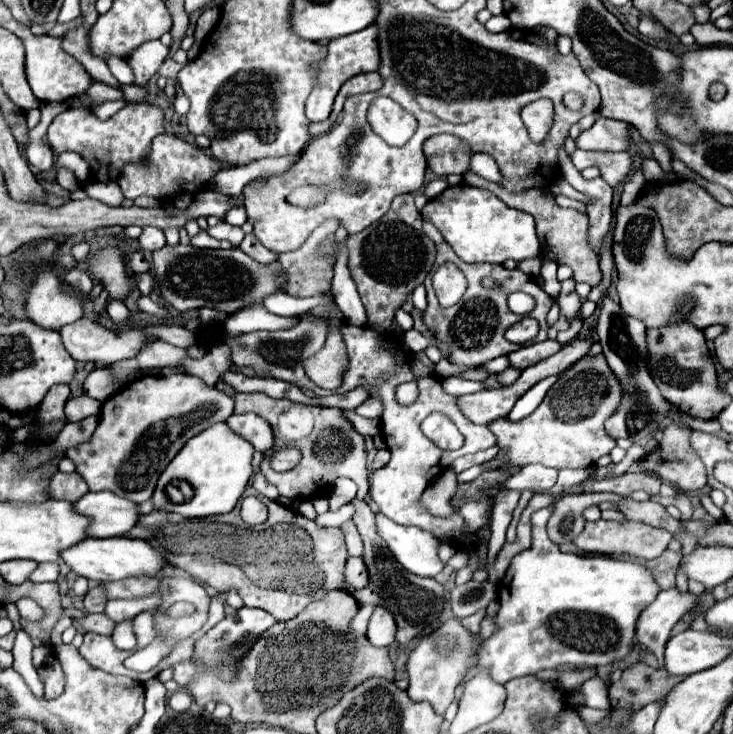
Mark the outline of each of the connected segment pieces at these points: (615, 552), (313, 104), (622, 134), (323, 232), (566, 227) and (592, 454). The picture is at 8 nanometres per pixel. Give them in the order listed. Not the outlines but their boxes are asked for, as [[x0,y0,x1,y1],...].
[[576,519,672,559],[306,25,380,121],[576,117,628,151],[278,219,338,303],[464,171,602,285],[488,359,622,469]]

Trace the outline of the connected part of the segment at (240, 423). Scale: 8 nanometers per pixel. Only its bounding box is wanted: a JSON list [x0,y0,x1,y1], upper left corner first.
[226,413,272,453]

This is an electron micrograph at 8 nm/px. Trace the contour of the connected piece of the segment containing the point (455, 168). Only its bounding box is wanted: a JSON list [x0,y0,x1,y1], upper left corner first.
[424,135,472,175]

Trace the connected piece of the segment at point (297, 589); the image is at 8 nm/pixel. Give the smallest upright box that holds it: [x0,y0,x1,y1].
[124,497,348,621]

